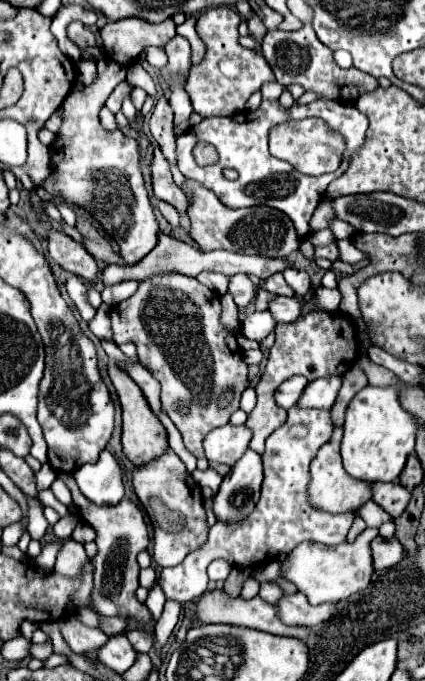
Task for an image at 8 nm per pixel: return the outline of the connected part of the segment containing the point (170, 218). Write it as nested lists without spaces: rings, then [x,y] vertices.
[[[154,201],[156,203],[156,207],[160,209],[160,213],[164,215],[164,219],[172,225],[172,227],[178,227],[178,221],[180,221],[180,215],[178,215],[178,211],[172,207],[172,205],[168,205],[168,203],[164,203],[164,201]]]

